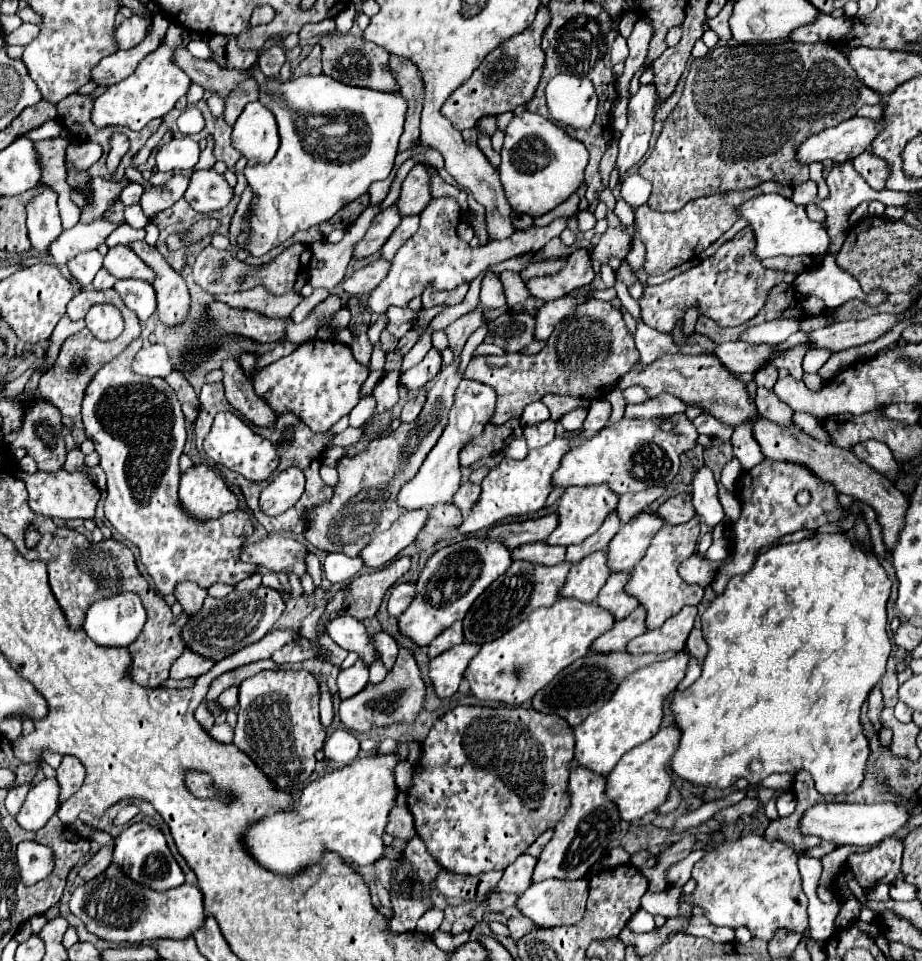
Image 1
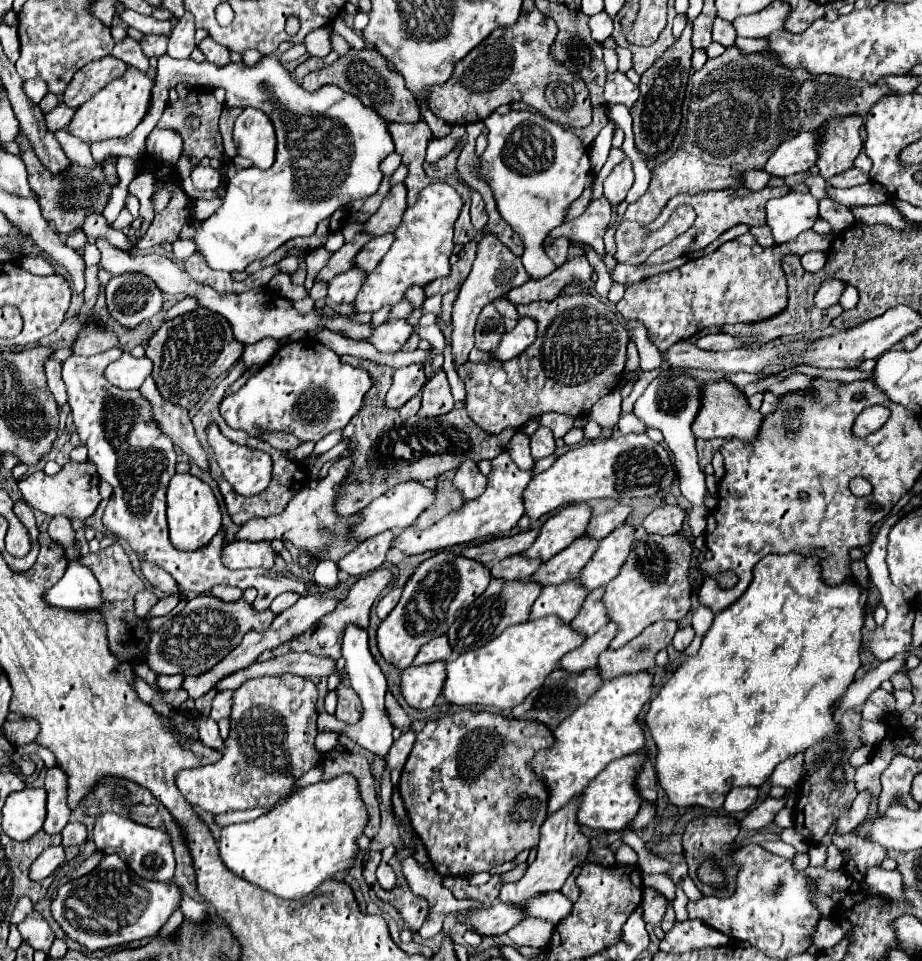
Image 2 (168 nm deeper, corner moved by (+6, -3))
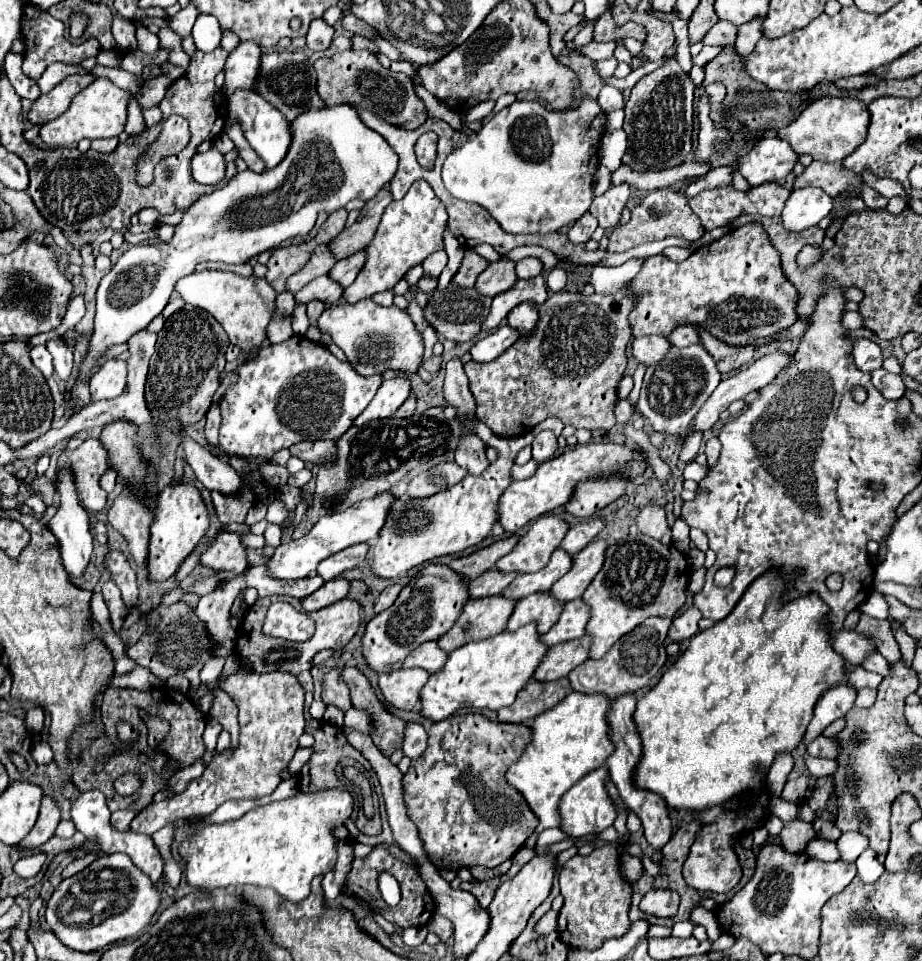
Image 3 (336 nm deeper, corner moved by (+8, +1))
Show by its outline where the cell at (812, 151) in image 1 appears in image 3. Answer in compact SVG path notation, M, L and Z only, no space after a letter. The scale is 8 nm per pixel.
M765 136L739 158L737 168L747 184L755 188L765 182L777 182L785 178L797 160L799 156L791 152L791 146L785 140L777 140L777 136Z

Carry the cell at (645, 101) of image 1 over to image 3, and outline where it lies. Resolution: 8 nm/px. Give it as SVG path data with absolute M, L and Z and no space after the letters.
M627 184L613 186L603 196L593 200L589 212L597 218L597 222L603 230L613 230L621 220L621 210L625 208L627 198L629 198L629 186Z

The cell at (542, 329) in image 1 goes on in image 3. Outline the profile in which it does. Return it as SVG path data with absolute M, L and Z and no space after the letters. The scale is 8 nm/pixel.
M503 324L495 332L487 334L485 338L483 336L477 338L473 342L473 346L469 348L469 354L475 362L489 362L489 360L501 356L517 340L519 340L519 336L515 336L515 332L511 332L511 328L507 328L507 324Z

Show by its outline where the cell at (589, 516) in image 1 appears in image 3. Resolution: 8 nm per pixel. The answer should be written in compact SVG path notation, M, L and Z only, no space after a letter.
M543 516L535 520L525 536L519 538L517 546L495 562L495 570L499 572L535 572L541 570L551 558L553 550L559 548L559 540L563 540L567 532L567 524L557 516Z

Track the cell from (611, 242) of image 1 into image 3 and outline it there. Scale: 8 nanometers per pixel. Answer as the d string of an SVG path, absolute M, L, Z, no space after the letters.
M661 188L661 190L649 192L647 198L643 200L643 204L639 204L631 210L631 220L627 224L619 224L611 232L607 250L609 252L625 252L647 240L663 240L669 236L683 238L687 242L695 242L703 236L703 232L705 232L705 228L701 226L699 216L695 216L695 212L691 210L687 198L681 192L673 192L671 188Z

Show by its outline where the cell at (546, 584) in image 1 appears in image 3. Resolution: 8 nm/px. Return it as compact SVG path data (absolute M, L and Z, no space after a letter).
M489 596L487 600L469 600L453 624L453 628L443 634L437 644L441 650L451 654L469 642L491 638L503 632L515 602L503 596Z

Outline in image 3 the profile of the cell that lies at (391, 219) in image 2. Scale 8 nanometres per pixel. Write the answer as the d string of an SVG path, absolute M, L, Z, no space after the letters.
M381 190L375 198L371 198L363 208L361 214L357 218L355 224L345 226L329 244L329 252L333 254L335 260L343 260L359 250L365 248L365 244L371 240L371 236L375 236L375 228L381 220L383 210L387 208L387 204L393 200L389 190Z

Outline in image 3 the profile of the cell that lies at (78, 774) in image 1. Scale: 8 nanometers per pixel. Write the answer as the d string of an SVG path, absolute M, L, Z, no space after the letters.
M51 796L43 798L41 800L41 810L39 810L39 818L37 818L37 824L35 828L25 836L25 840L19 844L21 850L27 850L27 848L39 848L41 844L45 844L53 834L55 834L55 828L59 824L59 808L57 804L53 802Z

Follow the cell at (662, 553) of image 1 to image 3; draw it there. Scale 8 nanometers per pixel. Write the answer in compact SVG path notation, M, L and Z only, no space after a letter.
M635 534L635 536L627 536L621 542L609 544L607 550L605 550L605 562L603 562L601 570L597 572L597 576L591 580L591 584L587 586L587 590L583 594L583 602L591 610L591 618L589 618L589 624L587 624L587 630L585 630L585 634L591 636L589 658L597 660L603 654L607 654L609 648L623 634L637 628L649 616L669 616L669 618L673 618L685 604L685 590L687 590L687 582L689 582L687 580L689 572L691 572L689 562L677 548L657 544L657 540L651 540L649 536Z

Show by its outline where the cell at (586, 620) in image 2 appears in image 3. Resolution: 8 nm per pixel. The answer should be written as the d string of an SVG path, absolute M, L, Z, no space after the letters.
M581 598L571 600L563 604L559 620L551 626L551 630L545 636L541 636L541 642L545 646L555 646L561 642L581 638L585 636L585 626L587 626L587 604L583 604Z

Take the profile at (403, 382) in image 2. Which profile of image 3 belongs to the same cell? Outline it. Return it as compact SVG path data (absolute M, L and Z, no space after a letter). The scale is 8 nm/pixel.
M393 378L393 380L383 382L375 398L371 400L371 404L363 410L363 414L355 420L353 426L363 426L371 420L391 418L397 412L397 408L409 398L409 394L411 394L411 388L409 388L407 378Z

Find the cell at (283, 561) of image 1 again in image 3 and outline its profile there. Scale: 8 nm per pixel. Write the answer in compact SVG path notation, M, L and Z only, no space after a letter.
M223 532L211 540L211 546L201 554L199 564L215 572L235 570L241 574L247 566L247 550L241 544L239 534Z

